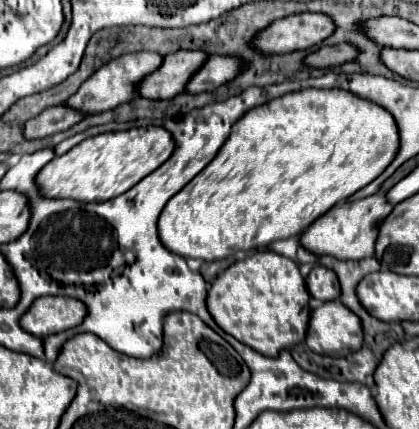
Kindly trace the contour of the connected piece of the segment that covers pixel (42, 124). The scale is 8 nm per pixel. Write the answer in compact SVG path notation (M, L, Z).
M54 106L54 108L44 110L40 114L40 118L36 118L36 120L32 118L24 128L24 136L26 138L46 138L46 136L72 128L80 120L84 120L84 116L80 112L76 112L68 106Z

